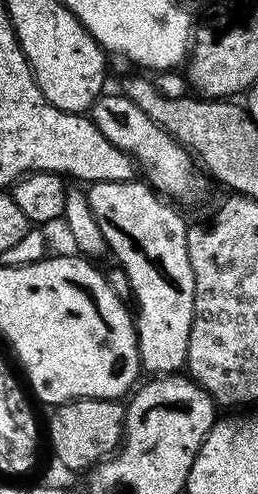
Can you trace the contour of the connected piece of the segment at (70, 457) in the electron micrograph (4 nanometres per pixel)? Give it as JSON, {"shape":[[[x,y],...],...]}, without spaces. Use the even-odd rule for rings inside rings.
{"shape":[[[79,397],[67,404],[59,404],[51,411],[48,436],[57,460],[64,467],[84,472],[116,451],[123,441],[124,430],[125,407],[119,404],[117,399]]]}

